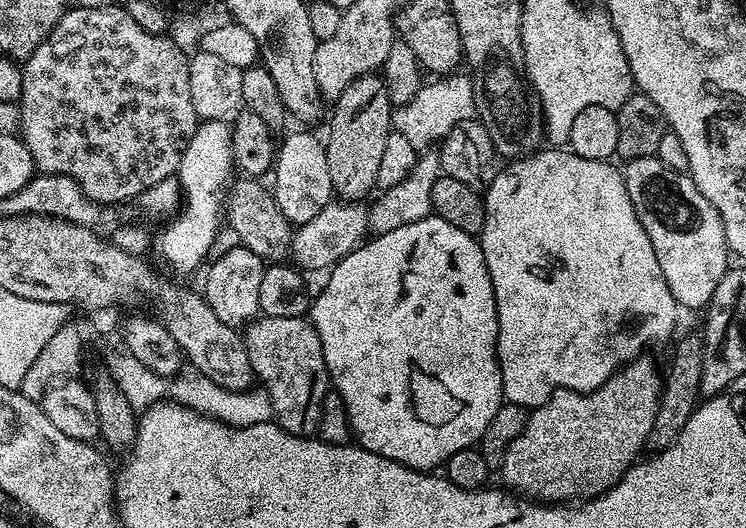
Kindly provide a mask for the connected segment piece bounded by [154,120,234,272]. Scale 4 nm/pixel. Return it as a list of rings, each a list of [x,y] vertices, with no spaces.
[[[224,120],[203,121],[182,154],[178,173],[182,207],[165,223],[169,224],[161,230],[160,236],[158,232],[154,240],[155,249],[160,249],[161,258],[174,271],[192,272],[200,263],[203,265],[209,259],[208,251],[220,232],[220,222],[222,226],[222,197],[233,179],[232,172],[231,127]]]

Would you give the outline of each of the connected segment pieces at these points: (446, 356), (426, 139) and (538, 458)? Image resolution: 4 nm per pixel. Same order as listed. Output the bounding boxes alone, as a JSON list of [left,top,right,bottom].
[[310,214,505,472],[392,72,476,150],[499,354,661,502]]

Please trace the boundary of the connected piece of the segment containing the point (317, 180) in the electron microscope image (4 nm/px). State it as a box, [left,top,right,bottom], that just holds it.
[272,132,333,225]

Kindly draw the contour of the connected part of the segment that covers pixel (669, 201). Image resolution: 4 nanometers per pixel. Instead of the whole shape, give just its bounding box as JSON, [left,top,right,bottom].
[622,155,730,309]

